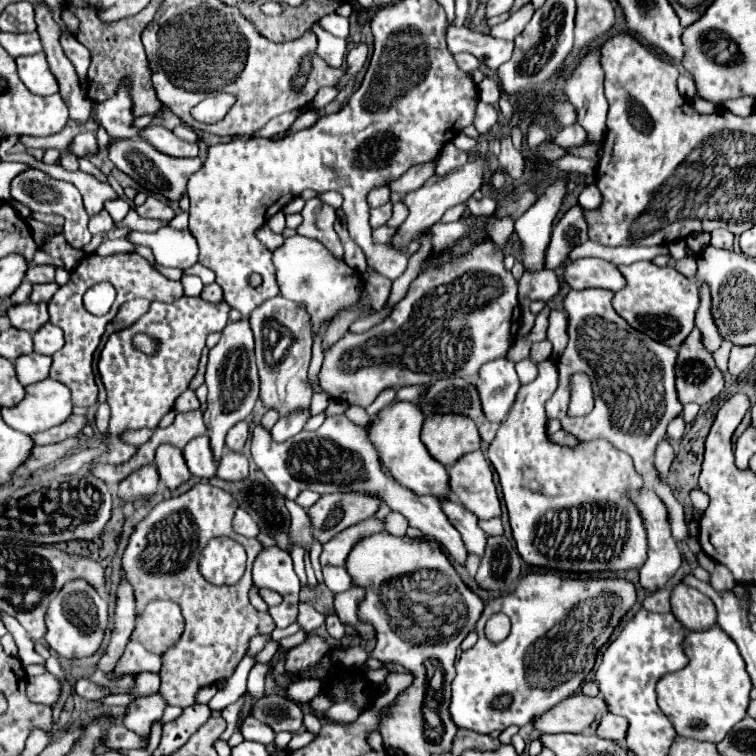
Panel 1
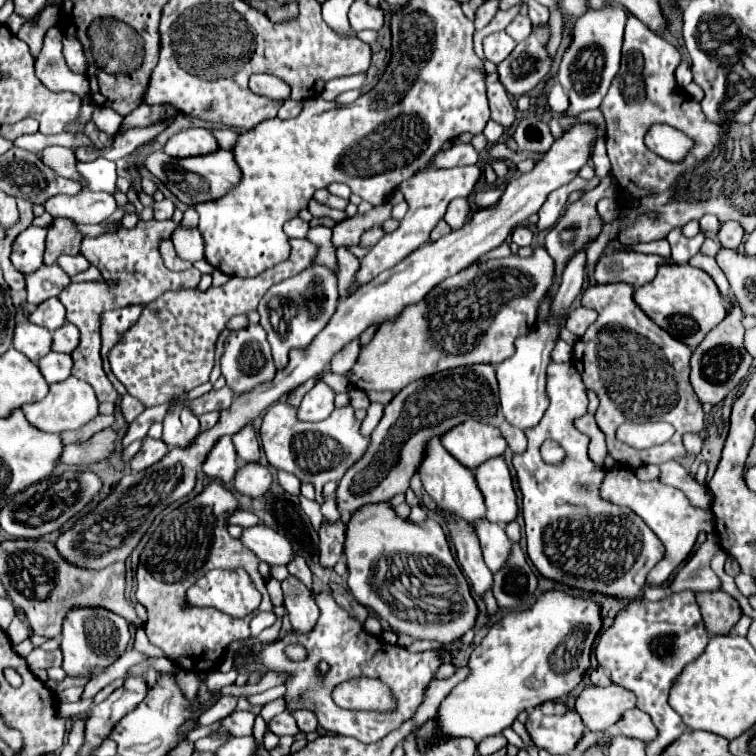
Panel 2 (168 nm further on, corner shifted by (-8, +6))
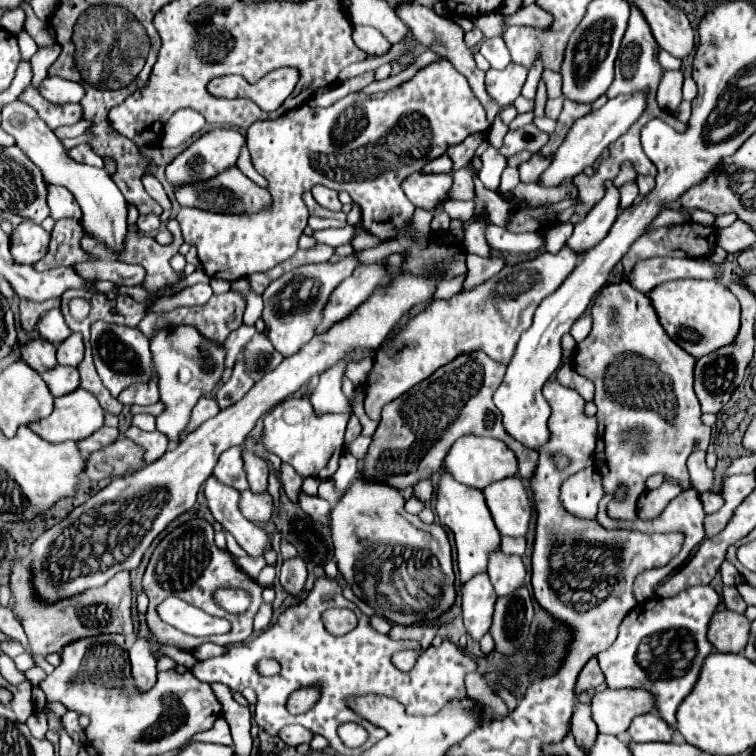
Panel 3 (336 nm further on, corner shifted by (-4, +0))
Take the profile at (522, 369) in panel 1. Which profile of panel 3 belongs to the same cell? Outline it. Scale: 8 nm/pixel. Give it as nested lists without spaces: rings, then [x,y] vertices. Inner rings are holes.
[[[606,181],[605,186],[604,198],[586,214],[580,224],[574,226],[574,234],[566,242],[566,246],[574,248],[574,252],[580,252],[580,256],[594,248],[608,234],[618,216],[618,190],[612,181]]]

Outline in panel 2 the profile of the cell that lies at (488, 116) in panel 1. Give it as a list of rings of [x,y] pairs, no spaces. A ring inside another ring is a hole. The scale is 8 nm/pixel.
[[[490,120],[486,124],[486,128],[484,128],[484,136],[486,136],[486,140],[488,140],[490,146],[496,144],[502,138],[502,134],[504,134],[504,126],[498,124],[498,122],[494,122],[494,120]]]

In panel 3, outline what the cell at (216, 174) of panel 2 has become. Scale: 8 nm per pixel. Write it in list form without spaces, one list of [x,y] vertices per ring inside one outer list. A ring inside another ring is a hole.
[[[236,166],[226,168],[224,172],[220,172],[220,176],[214,176],[212,180],[204,180],[200,184],[182,184],[180,188],[174,188],[174,194],[180,206],[194,206],[210,212],[232,212],[232,214],[258,212],[270,202],[268,190],[256,186]]]

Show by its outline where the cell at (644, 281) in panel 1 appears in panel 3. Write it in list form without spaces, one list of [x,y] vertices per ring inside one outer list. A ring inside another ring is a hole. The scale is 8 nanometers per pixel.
[[[674,280],[648,292],[652,308],[666,334],[688,354],[700,358],[730,344],[740,328],[740,304],[724,284],[714,280]]]

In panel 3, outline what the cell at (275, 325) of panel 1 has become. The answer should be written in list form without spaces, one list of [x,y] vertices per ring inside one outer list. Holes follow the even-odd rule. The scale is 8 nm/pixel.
[[[356,252],[342,258],[336,264],[334,262],[306,264],[306,266],[300,266],[300,268],[288,272],[280,280],[274,280],[266,288],[262,320],[266,324],[264,332],[270,338],[276,352],[280,352],[282,356],[292,356],[294,352],[298,352],[304,346],[304,342],[312,340],[312,336],[316,334],[316,324],[320,324],[320,312],[324,312],[324,304],[328,302],[328,296],[334,292],[334,288],[342,280],[346,280],[354,272],[354,268],[358,264],[360,262],[356,258]],[[298,292],[316,292],[316,302],[312,298],[300,298]]]

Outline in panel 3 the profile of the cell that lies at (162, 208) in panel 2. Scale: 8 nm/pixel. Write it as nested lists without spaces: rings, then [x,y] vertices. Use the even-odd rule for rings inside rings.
[[[156,214],[140,216],[140,218],[138,218],[138,222],[136,222],[136,226],[138,226],[138,230],[140,230],[140,232],[144,232],[144,234],[152,234],[152,232],[156,232],[156,230],[158,230],[158,226],[160,226],[160,218],[158,218]]]

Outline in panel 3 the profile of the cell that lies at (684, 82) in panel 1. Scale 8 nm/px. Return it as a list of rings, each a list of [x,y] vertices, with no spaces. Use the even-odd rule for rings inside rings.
[[[660,50],[658,60],[660,60],[660,64],[662,64],[664,70],[680,70],[680,68],[682,68],[682,60],[680,60],[680,58],[674,58],[674,56],[668,54],[666,50]]]

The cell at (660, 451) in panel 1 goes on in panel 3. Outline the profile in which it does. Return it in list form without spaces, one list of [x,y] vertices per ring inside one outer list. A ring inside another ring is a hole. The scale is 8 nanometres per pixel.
[[[664,480],[662,486],[654,488],[654,490],[646,490],[644,496],[640,496],[636,508],[638,508],[638,516],[640,518],[656,518],[664,506],[676,498],[682,492],[680,484],[672,482],[672,480]]]

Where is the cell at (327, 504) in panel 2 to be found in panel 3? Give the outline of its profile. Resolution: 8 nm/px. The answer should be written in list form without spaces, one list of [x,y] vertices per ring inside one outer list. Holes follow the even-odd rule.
[[[324,480],[324,482],[320,482],[320,488],[318,488],[318,498],[322,498],[322,500],[326,500],[326,502],[330,502],[330,506],[334,506],[336,504],[336,500],[340,500],[340,496],[336,494],[336,490],[334,490],[334,484],[332,484],[332,480]]]

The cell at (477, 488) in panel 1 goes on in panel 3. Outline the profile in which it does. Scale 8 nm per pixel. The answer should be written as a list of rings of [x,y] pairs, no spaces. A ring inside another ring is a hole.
[[[508,476],[484,490],[486,504],[502,536],[524,536],[532,514],[528,490],[518,476]]]

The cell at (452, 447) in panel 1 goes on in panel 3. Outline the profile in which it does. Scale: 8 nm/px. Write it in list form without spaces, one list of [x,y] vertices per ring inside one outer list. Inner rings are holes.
[[[484,436],[458,438],[452,444],[448,456],[444,458],[444,466],[458,482],[472,486],[472,488],[480,488],[480,490],[486,488],[488,484],[492,484],[494,480],[500,480],[504,476],[514,476],[518,472],[514,452],[508,446],[504,446],[504,442],[500,442],[496,438],[484,438]]]

